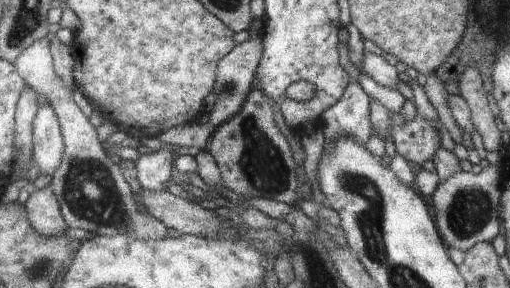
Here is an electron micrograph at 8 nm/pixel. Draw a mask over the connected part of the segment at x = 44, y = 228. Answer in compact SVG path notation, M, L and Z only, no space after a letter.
M51 187L32 191L27 201L27 209L32 225L40 235L56 237L62 235L62 231L68 229L66 220L60 209L59 198Z

